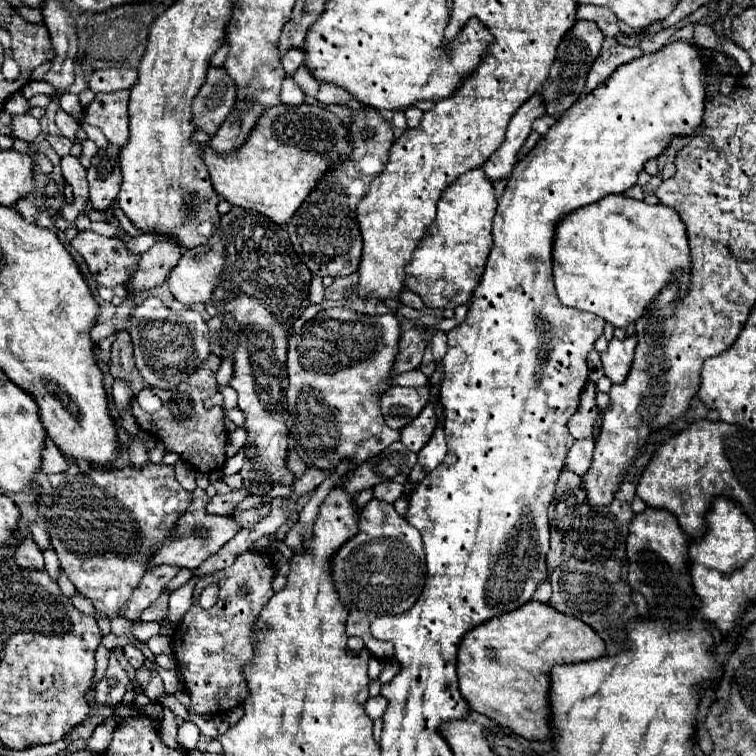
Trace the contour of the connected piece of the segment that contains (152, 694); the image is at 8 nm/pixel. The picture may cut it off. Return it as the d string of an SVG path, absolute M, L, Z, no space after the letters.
M158 674L152 676L152 680L150 680L148 688L146 688L146 694L148 694L150 700L156 700L160 694L164 694L164 684L162 684L162 680L160 680Z

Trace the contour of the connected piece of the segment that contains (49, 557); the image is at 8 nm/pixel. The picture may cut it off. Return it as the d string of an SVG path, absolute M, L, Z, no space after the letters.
M52 548L46 550L46 552L44 552L44 560L46 560L46 572L48 572L48 576L58 582L60 572L62 572L62 566L60 566L60 560L58 560L56 552L54 552Z

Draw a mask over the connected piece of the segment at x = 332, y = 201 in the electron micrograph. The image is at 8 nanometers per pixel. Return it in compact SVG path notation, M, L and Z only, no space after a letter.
M352 156L348 162L342 160L342 164L338 164L332 172L328 172L326 178L298 208L294 218L288 222L286 232L290 236L294 252L316 276L340 278L354 274L358 270L362 256L362 238L356 224L354 208L366 194L366 188L374 176L364 174L356 160L358 160L356 156Z

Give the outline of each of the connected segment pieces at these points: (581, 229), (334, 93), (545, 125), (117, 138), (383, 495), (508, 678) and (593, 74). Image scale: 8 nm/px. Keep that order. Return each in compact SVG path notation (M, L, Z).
M608 194L602 200L574 210L556 228L554 242L554 284L556 294L564 306L592 312L616 328L626 328L634 324L648 306L672 280L674 272L680 272L680 292L690 288L690 248L686 238L686 228L670 206L646 204L644 200L634 200L626 194Z
M328 82L320 86L320 92L318 92L316 98L322 104L344 104L348 100L354 100L354 96L346 88L340 88L340 86L328 84Z
M550 114L540 116L540 118L536 118L536 120L534 120L532 130L534 130L534 132L538 132L540 136L544 136L544 134L548 132L548 128L550 128L554 122L556 122L556 118L554 118L554 116L550 116Z
M130 90L96 94L92 104L84 108L84 122L104 132L112 144L128 144L128 100Z
M382 482L382 484L374 486L372 492L374 492L374 498L392 504L394 500L398 500L404 494L404 486L396 484L396 482Z
M530 600L526 606L488 620L480 624L476 630L470 630L464 636L464 642L458 650L458 680L462 688L462 696L472 710L488 716L490 720L506 726L520 736L526 736L532 742L554 740L552 734L552 710L550 710L550 668L556 664L578 664L608 656L604 640L578 618L570 618L560 614L548 604L540 604Z
M604 38L600 56L594 60L594 64L588 72L584 94L590 94L594 88L604 84L622 64L636 60L640 56L642 56L640 48L628 48L628 46L620 44L616 38Z

